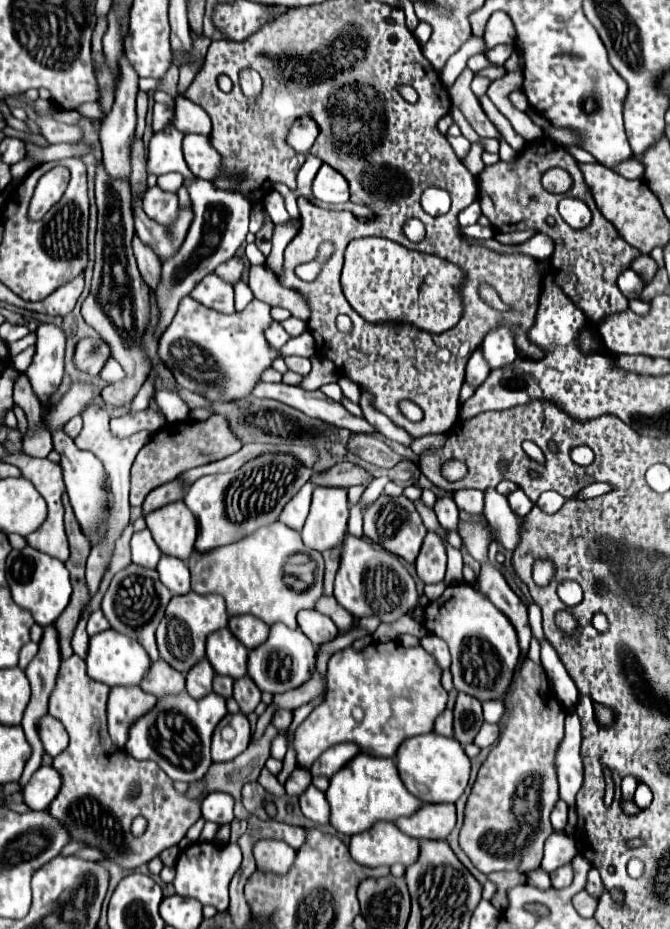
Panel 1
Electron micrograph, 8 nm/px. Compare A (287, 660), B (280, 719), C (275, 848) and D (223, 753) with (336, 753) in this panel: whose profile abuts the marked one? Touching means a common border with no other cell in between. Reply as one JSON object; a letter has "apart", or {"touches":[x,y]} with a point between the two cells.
{"A":"apart","B":"apart","C":"apart","D":"apart"}

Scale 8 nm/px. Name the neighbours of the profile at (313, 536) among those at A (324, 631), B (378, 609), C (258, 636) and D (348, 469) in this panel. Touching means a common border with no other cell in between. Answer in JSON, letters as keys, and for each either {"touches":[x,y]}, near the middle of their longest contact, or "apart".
{"A":"apart","B":{"touches":[343,539]},"C":"apart","D":{"touches":[331,486]}}

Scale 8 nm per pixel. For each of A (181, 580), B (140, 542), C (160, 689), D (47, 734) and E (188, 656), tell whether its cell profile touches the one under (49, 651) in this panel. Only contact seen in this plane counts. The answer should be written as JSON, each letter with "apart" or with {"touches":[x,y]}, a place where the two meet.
{"A":"apart","B":"apart","C":"apart","D":{"touches":[38,733]},"E":"apart"}

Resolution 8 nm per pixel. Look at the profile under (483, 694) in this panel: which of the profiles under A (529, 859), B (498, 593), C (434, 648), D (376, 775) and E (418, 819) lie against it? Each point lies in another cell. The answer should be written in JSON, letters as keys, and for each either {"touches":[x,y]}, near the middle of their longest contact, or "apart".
{"A":{"touches":[511,682]},"B":{"touches":[508,620]},"C":{"touches":[446,644]},"D":"apart","E":"apart"}

